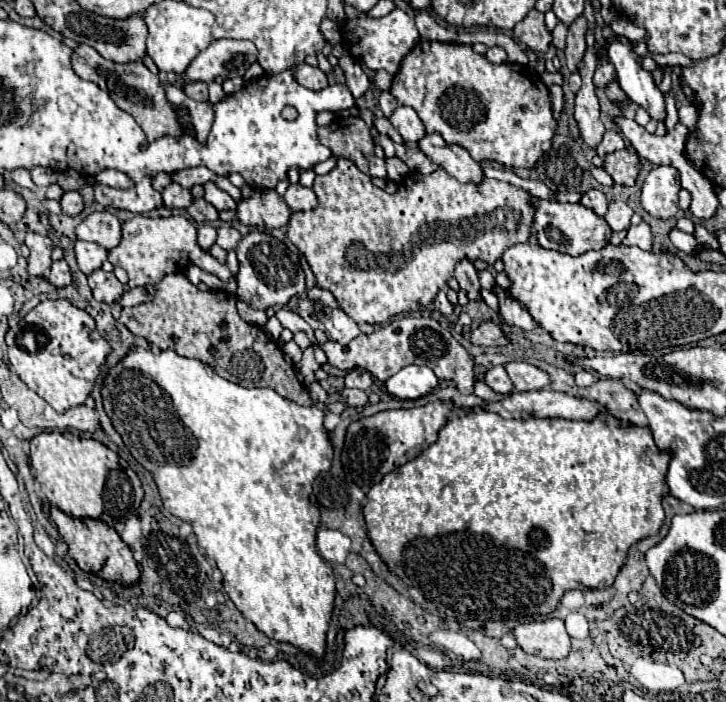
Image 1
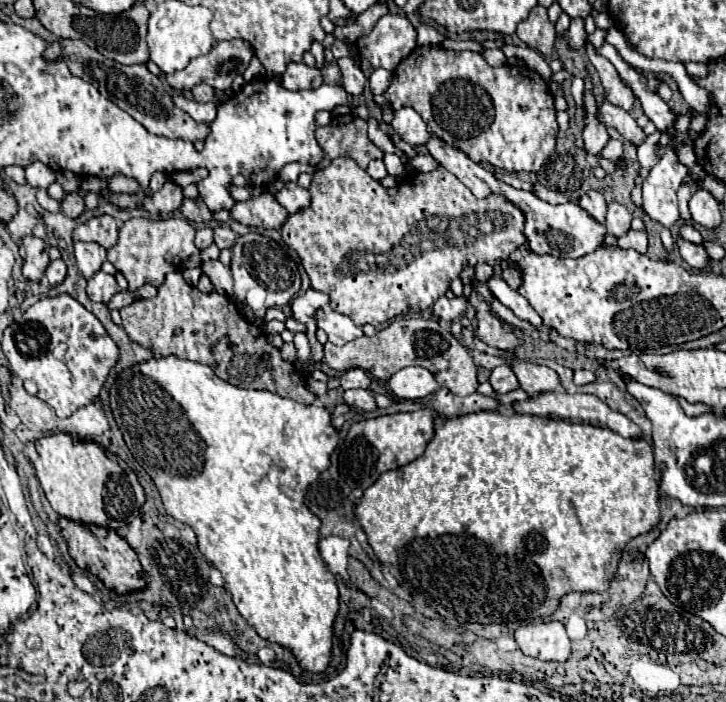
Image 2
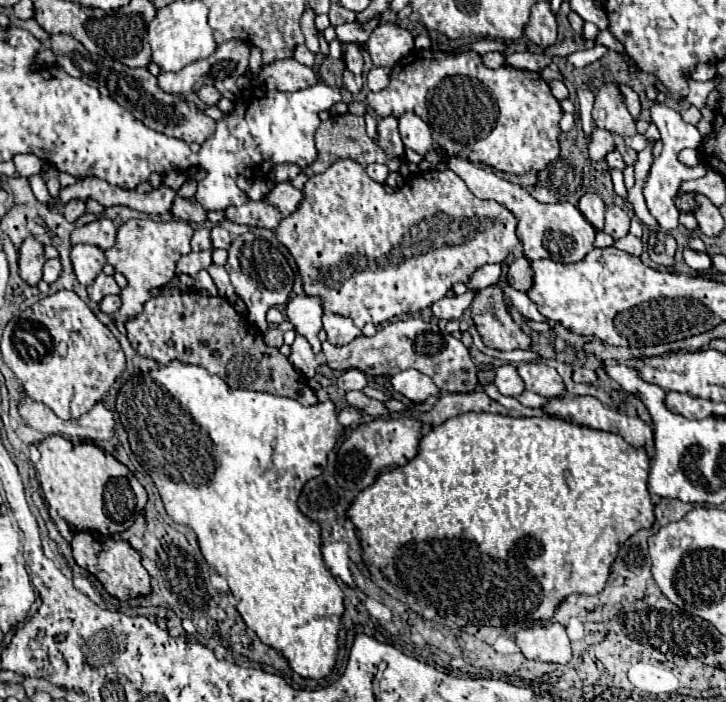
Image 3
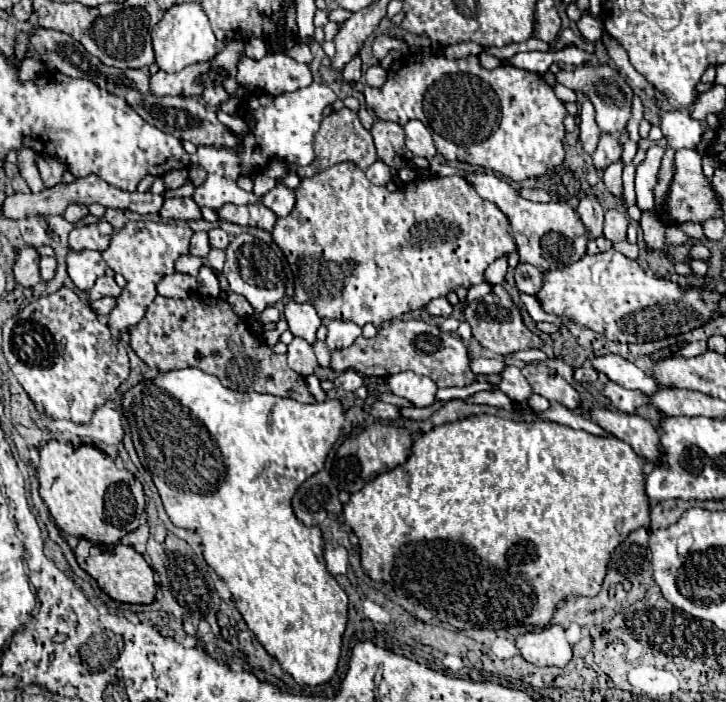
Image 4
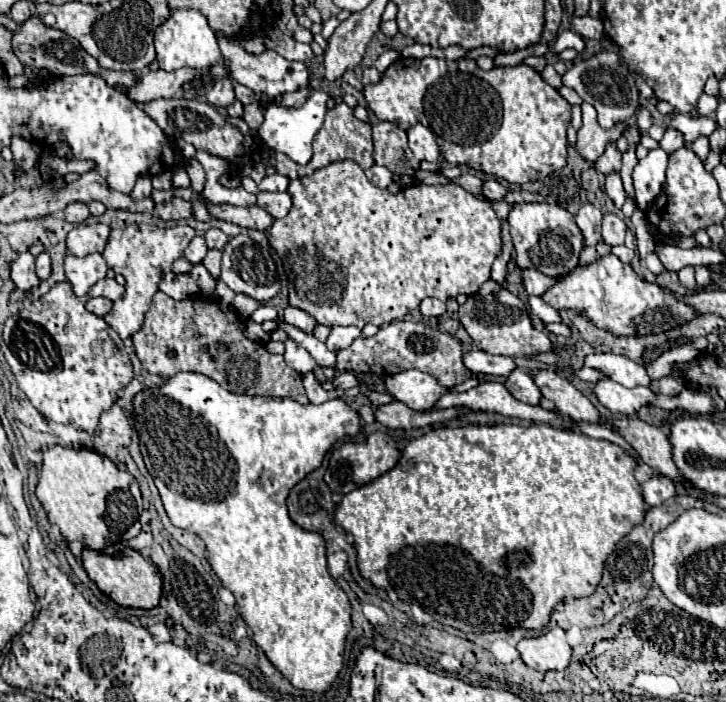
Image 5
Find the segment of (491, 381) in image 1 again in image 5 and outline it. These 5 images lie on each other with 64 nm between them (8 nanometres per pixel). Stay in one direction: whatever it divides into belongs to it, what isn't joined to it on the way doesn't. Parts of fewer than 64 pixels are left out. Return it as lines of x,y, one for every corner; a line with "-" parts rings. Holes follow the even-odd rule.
516,368
512,370
512,374
506,378
504,382
506,390
520,402
526,402
526,404
538,404
538,388
536,384
532,382
532,378
528,374
524,374
524,370

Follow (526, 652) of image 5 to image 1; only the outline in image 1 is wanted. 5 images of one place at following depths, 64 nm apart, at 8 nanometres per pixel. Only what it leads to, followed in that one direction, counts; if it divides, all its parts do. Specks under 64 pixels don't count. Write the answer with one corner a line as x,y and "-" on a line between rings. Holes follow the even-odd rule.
548,618
542,622
522,622
514,628
520,648
540,658
566,658
570,652
570,636
564,622

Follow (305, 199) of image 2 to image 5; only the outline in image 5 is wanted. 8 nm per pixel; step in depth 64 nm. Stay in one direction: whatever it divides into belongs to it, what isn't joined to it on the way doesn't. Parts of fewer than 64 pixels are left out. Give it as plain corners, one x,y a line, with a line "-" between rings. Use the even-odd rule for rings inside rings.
258,192
256,204
274,218
284,218
292,208
292,196
288,192

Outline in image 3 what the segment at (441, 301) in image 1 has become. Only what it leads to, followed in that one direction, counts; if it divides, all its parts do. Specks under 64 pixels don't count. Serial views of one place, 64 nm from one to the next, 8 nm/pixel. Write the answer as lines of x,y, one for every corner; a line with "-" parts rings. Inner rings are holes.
466,292
462,296
454,296
454,298
442,298
432,304
432,312
440,320
458,320
462,316
462,312
470,306
472,298
474,298
474,292

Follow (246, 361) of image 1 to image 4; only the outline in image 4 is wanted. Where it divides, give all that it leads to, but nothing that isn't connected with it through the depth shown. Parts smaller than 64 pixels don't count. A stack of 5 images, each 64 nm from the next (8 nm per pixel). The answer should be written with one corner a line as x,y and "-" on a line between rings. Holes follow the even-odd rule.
156,296
156,300
148,306
144,318
130,328
130,346
132,350
152,368
158,368
162,372
168,372
172,368
200,368
208,374
214,374
220,378
220,382
230,388
230,390
238,390
238,392
260,392
260,394
272,394
272,396
286,396
286,398
294,398
302,404
314,404
314,396
308,392
306,386
306,378
296,374
288,362
286,362
286,354
276,354
266,342
262,344
260,338
252,332
250,324
246,324
246,364
242,360
242,350
244,350
244,320
230,308
230,304
224,298
198,298
196,296
196,304
194,298
164,298
164,296

